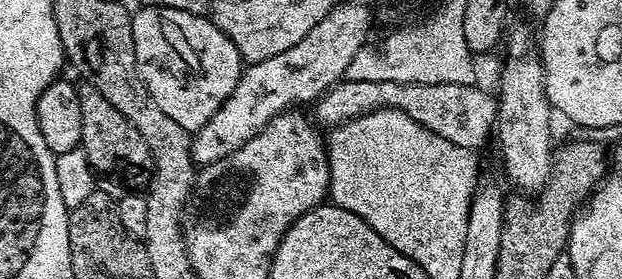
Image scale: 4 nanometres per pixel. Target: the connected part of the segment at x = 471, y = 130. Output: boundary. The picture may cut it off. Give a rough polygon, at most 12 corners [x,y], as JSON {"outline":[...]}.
{"outline":[[342,80],[317,99],[336,128],[398,110],[460,147],[492,137],[498,101],[477,84]]}

